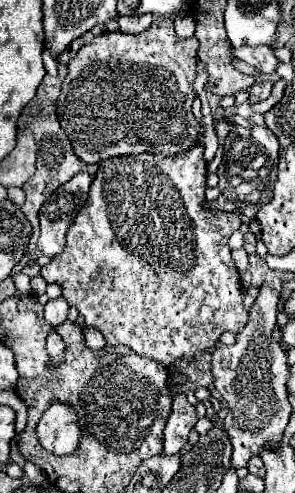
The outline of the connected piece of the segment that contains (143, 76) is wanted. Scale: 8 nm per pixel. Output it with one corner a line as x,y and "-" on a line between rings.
161,18
155,20
145,32
141,34
123,34
123,32
105,32
101,36
97,36
91,44
85,44
77,56
69,62
69,74
63,82
61,88
61,96
57,100
57,114
59,114
59,122
61,128
67,132
67,136
73,142
75,154
87,162
87,164
97,164
105,158
113,158
113,156
125,156
125,154
141,154
141,152
155,152
155,154
165,154
165,156
173,156
173,154
181,154
185,150
191,150
197,140
199,140
199,122
195,120
193,112
191,112
191,102
197,98
197,92
193,88
193,82
197,78
197,48
199,42
193,38
179,38
175,34
173,28
173,18

